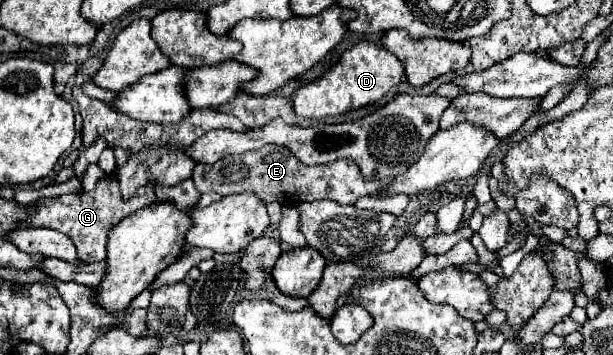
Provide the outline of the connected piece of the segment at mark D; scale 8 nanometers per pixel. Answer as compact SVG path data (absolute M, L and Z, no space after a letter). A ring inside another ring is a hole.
M361 41L349 47L339 59L339 63L333 69L329 69L323 77L301 87L293 97L293 109L297 115L307 119L323 119L347 111L357 111L365 105L377 103L391 87L403 81L403 75L403 63L393 53L371 41Z

